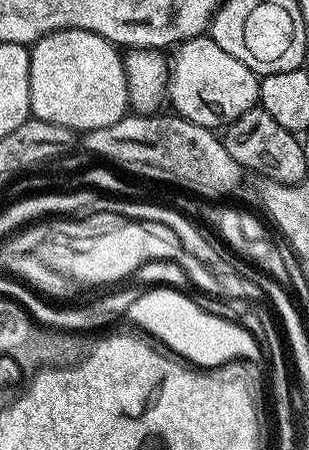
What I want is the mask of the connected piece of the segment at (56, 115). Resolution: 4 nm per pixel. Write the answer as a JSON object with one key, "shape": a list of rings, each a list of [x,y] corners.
{"shape":[[[52,31],[32,44],[29,106],[36,118],[70,127],[74,133],[103,129],[127,115],[129,90],[118,48],[90,31]]]}

